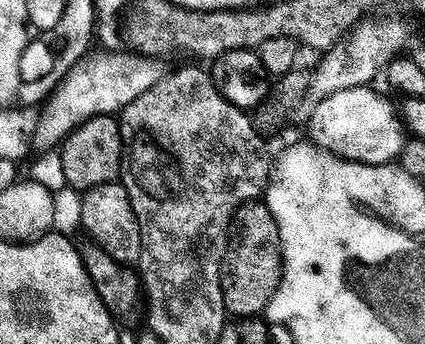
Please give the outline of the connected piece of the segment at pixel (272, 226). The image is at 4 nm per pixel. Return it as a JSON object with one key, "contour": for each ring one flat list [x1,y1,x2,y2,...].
{"contour":[[249,200,243,204,236,212,236,219,232,226,228,250,224,254,224,265,220,271,220,281,222,282,222,294,224,295,224,305,229,317,236,318,260,318,265,315,274,298,278,294,278,286,284,277,284,247,280,241,280,231,278,222,274,214,269,210,267,203,260,200]]}

